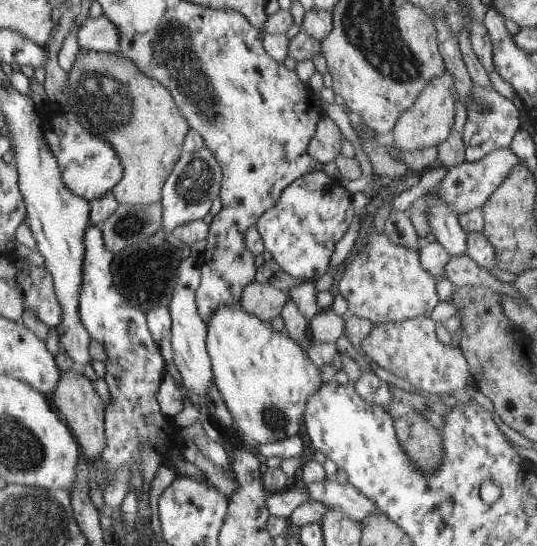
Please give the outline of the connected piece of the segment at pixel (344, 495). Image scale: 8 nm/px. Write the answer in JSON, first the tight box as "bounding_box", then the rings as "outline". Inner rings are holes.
{"bounding_box":[305,478,377,523],"outline":[[[325,478],[305,485],[311,501],[334,506],[358,523],[377,511],[377,506],[349,482],[341,484]]]}

